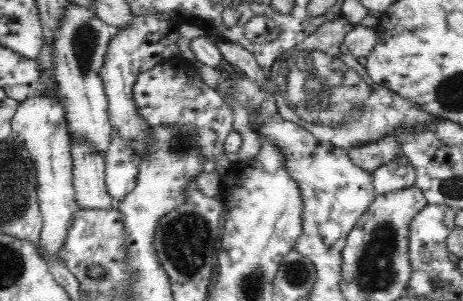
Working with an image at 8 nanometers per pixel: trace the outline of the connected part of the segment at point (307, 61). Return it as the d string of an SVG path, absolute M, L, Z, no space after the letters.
M343 16L323 24L315 35L309 36L302 44L297 44L291 51L286 51L273 62L270 80L267 81L268 92L275 98L275 106L280 116L306 128L317 140L331 142L337 148L354 147L355 145L377 140L383 135L394 136L422 131L431 121L440 116L427 114L420 110L418 104L389 91L376 84L366 71L363 60L351 55L343 47L345 36L354 28Z

